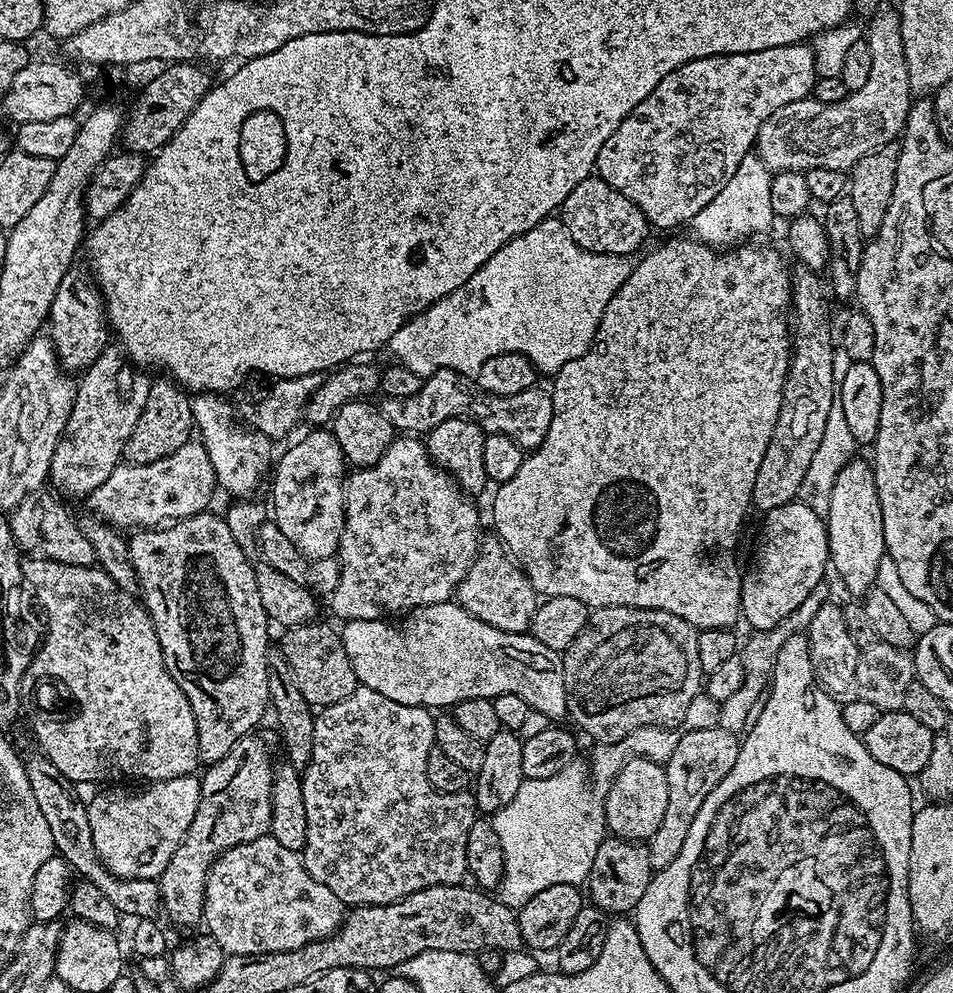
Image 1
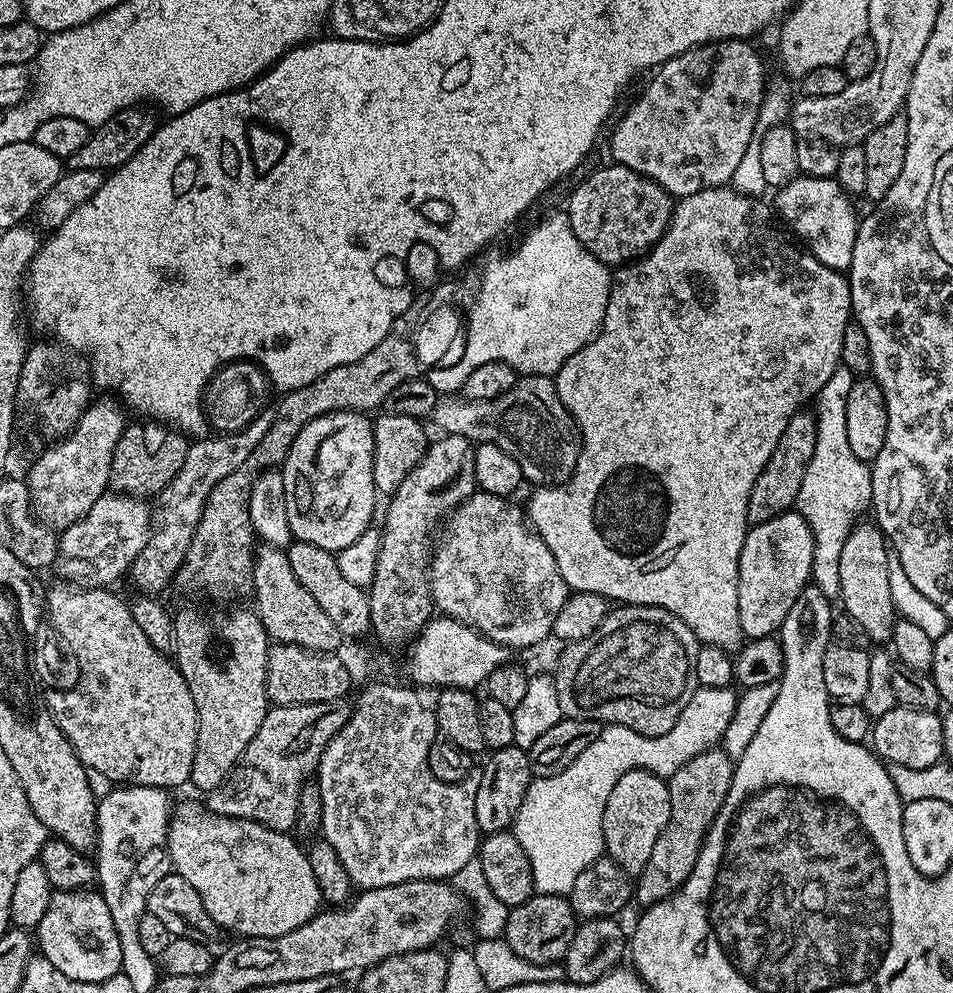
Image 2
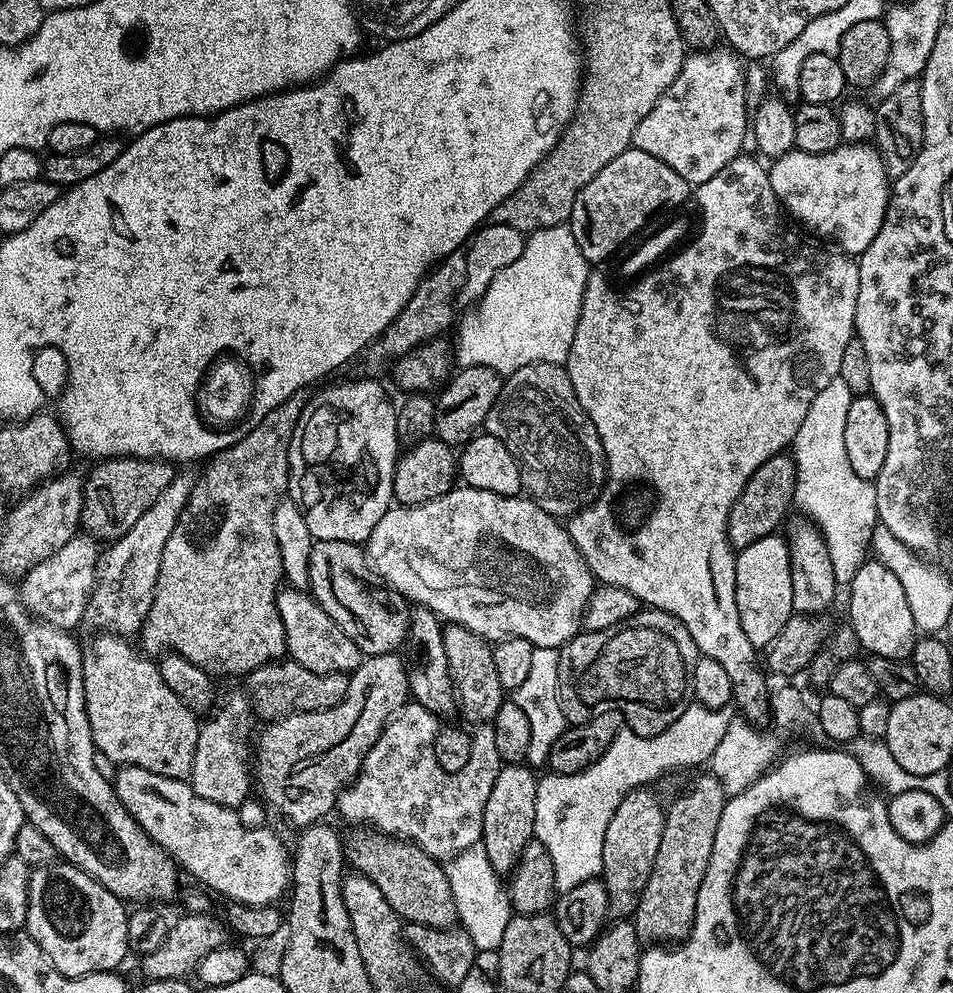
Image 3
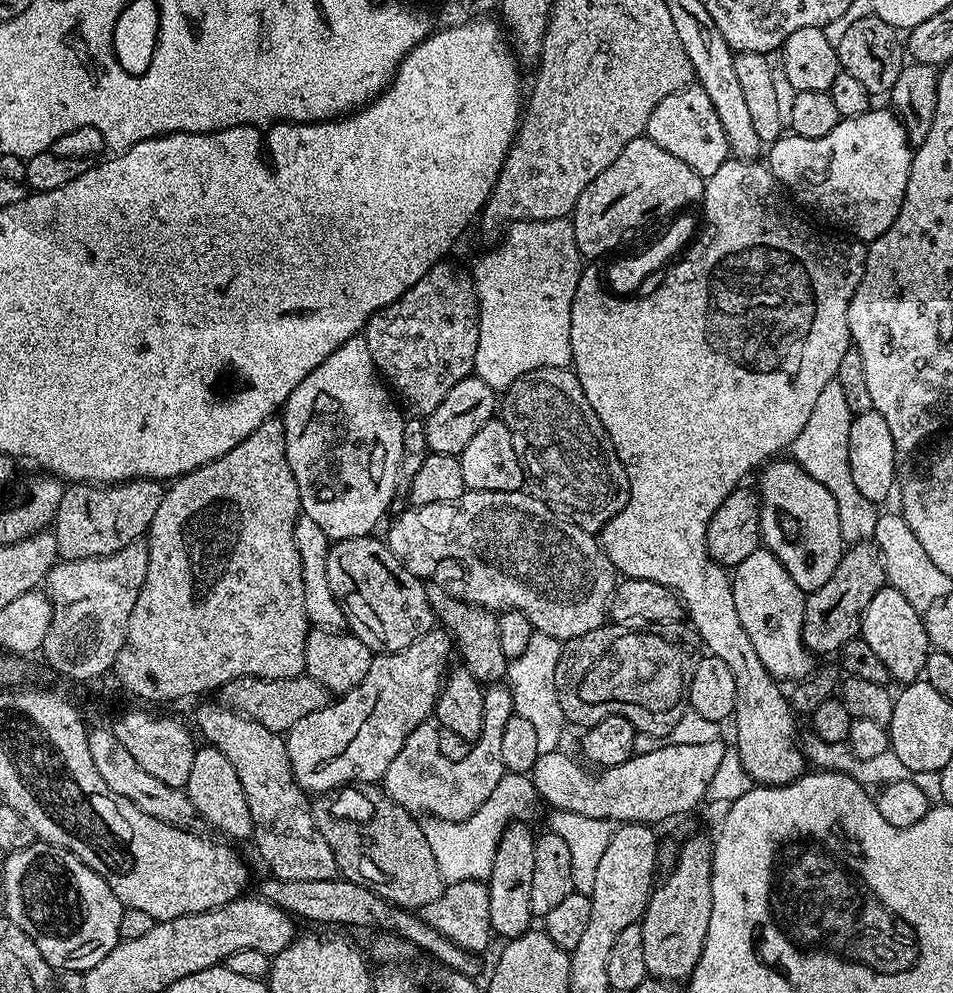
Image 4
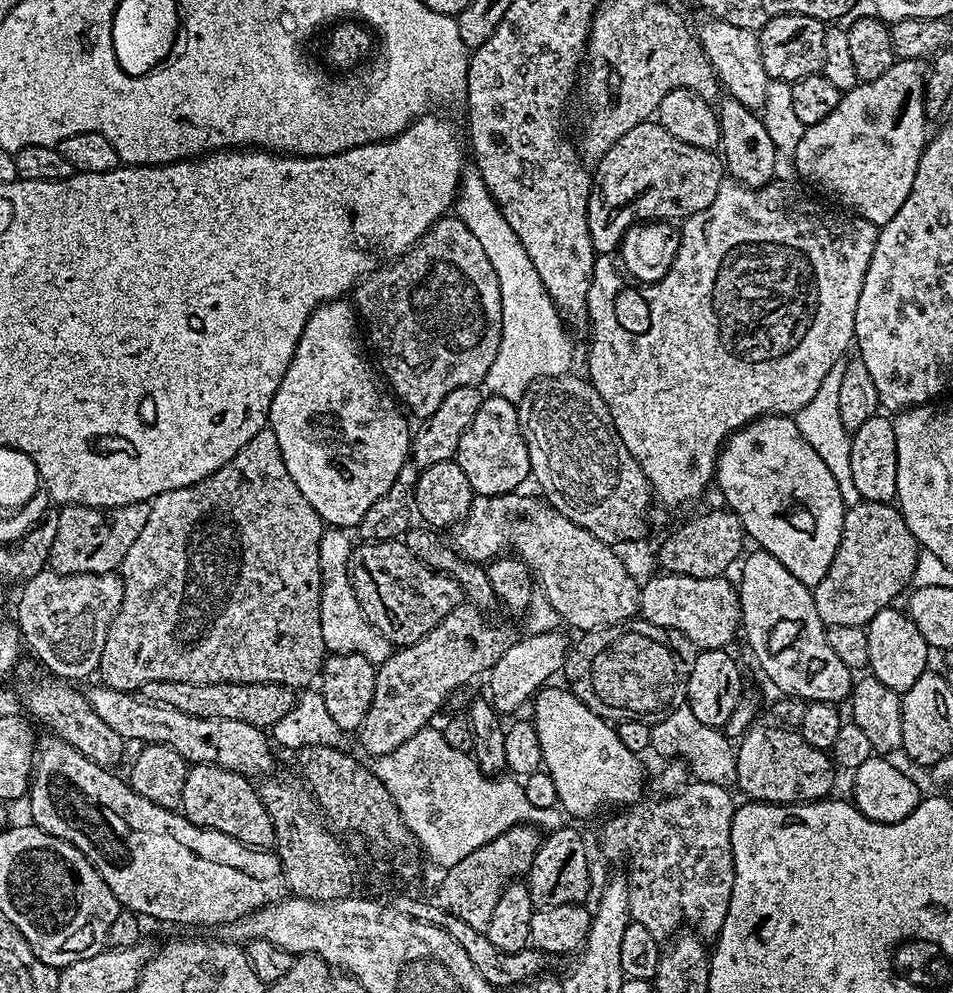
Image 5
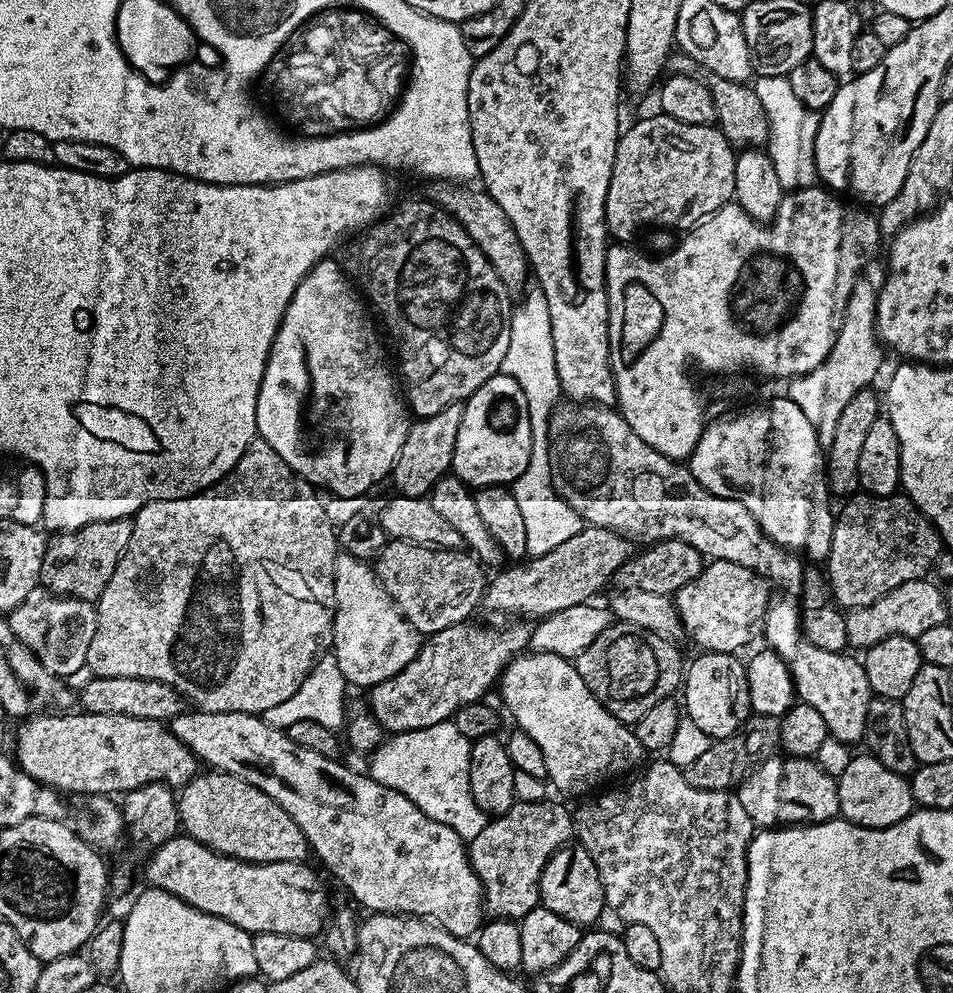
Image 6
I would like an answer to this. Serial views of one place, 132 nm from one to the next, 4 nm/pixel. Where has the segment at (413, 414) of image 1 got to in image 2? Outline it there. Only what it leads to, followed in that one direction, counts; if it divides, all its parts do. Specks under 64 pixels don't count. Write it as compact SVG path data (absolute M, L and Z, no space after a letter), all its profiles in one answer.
M520 376L506 394L495 400L469 400L460 394L437 399L430 420L449 436L464 436L476 444L497 444L518 462L525 481L547 486L567 481L580 456L578 432L566 406L558 398L551 376Z

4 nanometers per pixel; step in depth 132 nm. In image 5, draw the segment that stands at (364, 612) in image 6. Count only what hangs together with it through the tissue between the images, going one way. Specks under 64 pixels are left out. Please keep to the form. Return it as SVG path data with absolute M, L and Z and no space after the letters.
M325 527L318 546L320 567L320 617L322 618L322 642L329 653L360 654L370 663L380 665L392 655L394 645L371 624L362 610L352 585L350 565L354 540L345 529Z

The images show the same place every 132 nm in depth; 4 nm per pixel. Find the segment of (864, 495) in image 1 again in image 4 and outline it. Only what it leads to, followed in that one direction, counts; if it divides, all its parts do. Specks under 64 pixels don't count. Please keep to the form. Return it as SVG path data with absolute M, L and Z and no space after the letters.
M885 586L870 598L870 606L862 614L860 636L878 654L882 666L886 666L893 681L911 682L924 671L924 663L930 651L922 612L916 609L894 587Z

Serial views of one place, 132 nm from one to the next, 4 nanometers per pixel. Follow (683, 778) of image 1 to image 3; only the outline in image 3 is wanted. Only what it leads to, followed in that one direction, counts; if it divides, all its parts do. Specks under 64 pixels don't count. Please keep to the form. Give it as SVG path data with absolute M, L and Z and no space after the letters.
M705 774L698 777L672 805L667 805L654 870L650 870L650 878L646 878L646 890L642 890L634 913L640 941L680 942L692 929L698 890L706 878L706 866L710 866L714 834L718 834L718 822L728 797L722 782L718 782L714 775Z

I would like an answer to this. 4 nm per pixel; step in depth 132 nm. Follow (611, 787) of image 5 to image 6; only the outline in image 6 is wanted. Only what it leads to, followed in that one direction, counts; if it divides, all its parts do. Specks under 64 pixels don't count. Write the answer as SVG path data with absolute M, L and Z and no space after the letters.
M553 652L521 654L500 673L498 692L499 688L509 714L516 719L515 727L530 734L538 750L542 750L552 788L568 796L587 797L604 786L599 784L645 763L646 753L635 731L614 718L590 694L571 659Z

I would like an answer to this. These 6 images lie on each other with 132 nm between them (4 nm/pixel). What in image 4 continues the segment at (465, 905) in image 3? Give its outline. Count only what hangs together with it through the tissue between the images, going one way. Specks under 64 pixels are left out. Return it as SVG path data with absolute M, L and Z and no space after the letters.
M506 772L498 786L478 810L462 821L429 817L423 821L423 832L433 851L438 870L447 883L454 881L487 881L493 868L494 854L502 834L510 823L527 823L535 814L540 799L532 779L525 773Z

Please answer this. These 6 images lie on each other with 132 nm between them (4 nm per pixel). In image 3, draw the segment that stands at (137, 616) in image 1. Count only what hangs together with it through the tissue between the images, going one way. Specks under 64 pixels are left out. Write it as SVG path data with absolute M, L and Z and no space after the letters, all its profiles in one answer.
M96 634L92 645L83 653L84 701L97 753L103 759L105 756L106 759L113 760L113 765L116 766L133 764L142 766L142 770L154 770L154 774L162 774L166 778L188 780L192 775L194 746L198 742L201 721L196 720L197 713L188 708L182 698L174 694L174 690L170 690L163 681L157 661L140 656L141 649L137 648L125 637Z

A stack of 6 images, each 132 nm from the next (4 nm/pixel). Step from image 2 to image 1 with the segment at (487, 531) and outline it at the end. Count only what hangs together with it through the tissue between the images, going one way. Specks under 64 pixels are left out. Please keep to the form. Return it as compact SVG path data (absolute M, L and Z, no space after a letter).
M485 539L476 553L474 562L456 587L455 599L474 618L507 632L527 633L532 627L532 619L536 613L538 593L526 578L523 567L512 559L507 548L499 539Z

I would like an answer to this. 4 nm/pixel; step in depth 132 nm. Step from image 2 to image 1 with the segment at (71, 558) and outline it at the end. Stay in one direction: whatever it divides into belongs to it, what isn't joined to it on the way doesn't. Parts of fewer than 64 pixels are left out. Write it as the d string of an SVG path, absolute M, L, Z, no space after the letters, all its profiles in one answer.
M193 438L178 446L174 454L158 458L158 462L120 463L114 474L92 492L90 503L91 511L116 529L155 530L205 511L215 492L218 492L218 485L210 454L199 439Z

